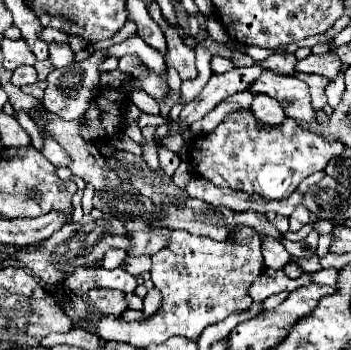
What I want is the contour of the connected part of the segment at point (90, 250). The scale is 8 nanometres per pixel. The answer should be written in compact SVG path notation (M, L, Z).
M92 209L90 215L84 215L80 223L70 221L66 227L62 227L58 233L54 233L50 239L46 239L46 243L40 249L20 249L16 253L16 259L20 261L20 265L30 271L30 275L34 275L34 279L38 281L46 281L46 283L56 283L54 279L62 273L72 273L74 267L92 267L96 263L102 261L104 253L110 248L128 249L130 242L124 235L124 227L122 221L118 221L112 215L106 215L98 209Z

